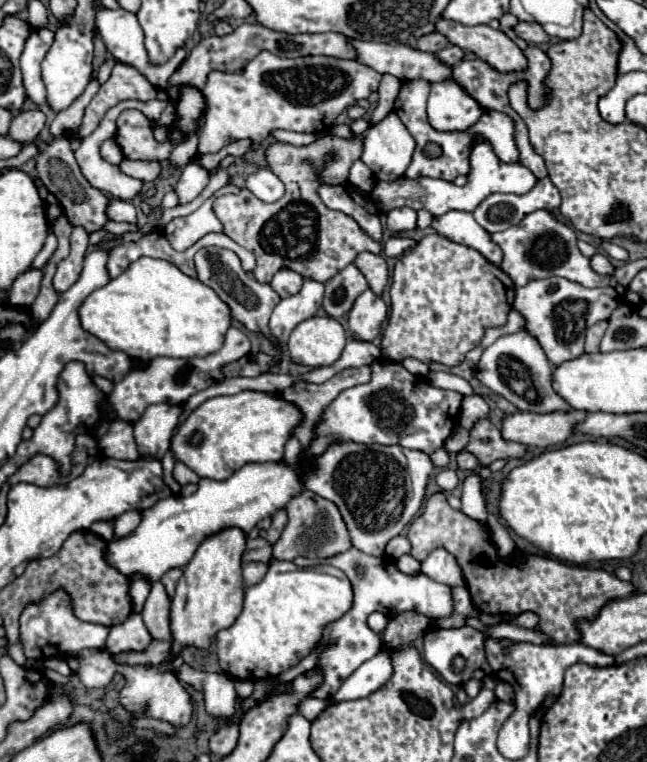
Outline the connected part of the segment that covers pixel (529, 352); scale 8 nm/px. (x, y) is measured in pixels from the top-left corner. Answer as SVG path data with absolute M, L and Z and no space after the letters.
M523 330L511 336L503 336L495 344L491 344L483 352L475 376L495 394L513 402L519 410L537 412L537 414L555 412L555 410L571 410L569 404L553 390L551 374L553 374L553 366L549 364L543 348L527 330Z

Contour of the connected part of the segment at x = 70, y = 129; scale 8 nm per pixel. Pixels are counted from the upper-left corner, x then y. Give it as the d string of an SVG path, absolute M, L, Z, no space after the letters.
M91 80L89 86L85 88L85 92L69 108L65 108L65 110L61 110L57 114L57 118L49 126L49 132L51 132L53 138L59 138L63 134L75 134L79 130L79 124L81 124L81 118L83 118L83 110L91 102L91 98L97 94L97 90L99 90L97 80Z

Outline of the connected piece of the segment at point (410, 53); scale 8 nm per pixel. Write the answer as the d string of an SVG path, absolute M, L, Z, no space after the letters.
M353 40L355 50L359 52L359 62L371 66L373 70L377 70L379 74L391 74L399 80L427 80L431 84L435 82L445 82L445 80L453 80L453 68L447 66L445 62L441 62L435 54L427 54L421 50L415 50L407 44L383 44L383 42L361 42L361 40Z

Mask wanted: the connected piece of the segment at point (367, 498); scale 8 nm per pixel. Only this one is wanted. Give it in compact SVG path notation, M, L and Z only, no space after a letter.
M333 444L315 460L315 470L303 478L303 486L339 508L353 546L365 554L383 556L387 540L399 536L419 512L431 472L427 454L403 446Z

